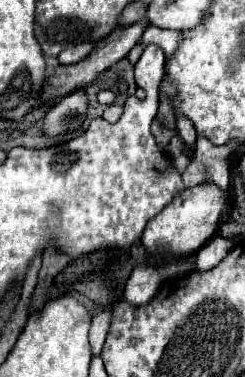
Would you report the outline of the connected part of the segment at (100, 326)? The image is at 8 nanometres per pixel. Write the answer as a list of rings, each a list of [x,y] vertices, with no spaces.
[[[102,312],[96,314],[92,318],[92,326],[90,326],[90,346],[92,346],[92,356],[98,356],[102,350],[102,336],[108,332],[110,328],[110,320],[102,318]]]

